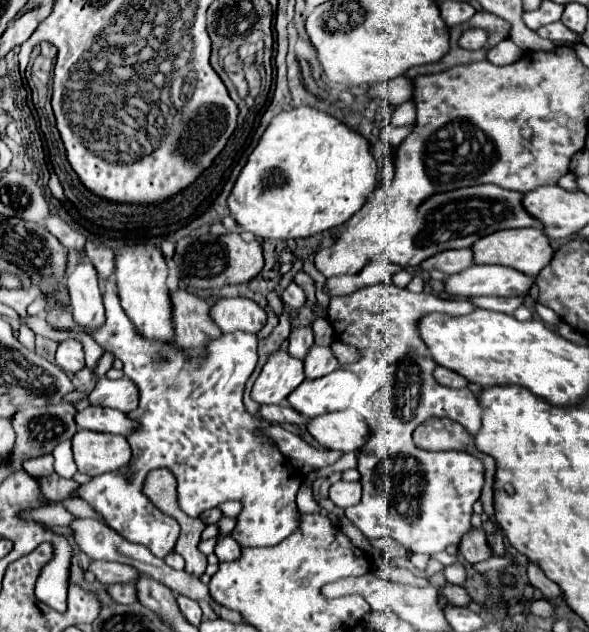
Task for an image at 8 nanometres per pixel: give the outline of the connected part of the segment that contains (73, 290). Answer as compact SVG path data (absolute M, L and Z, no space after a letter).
M81 264L69 276L69 294L71 294L71 308L73 320L91 330L99 330L105 322L105 306L103 306L103 292L97 284L97 270L93 264Z

